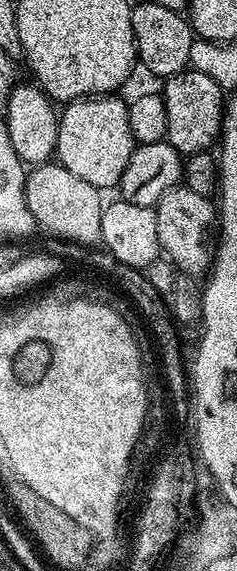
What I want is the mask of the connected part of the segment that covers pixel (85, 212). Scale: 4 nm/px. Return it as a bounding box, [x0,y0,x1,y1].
[25,160,103,247]

